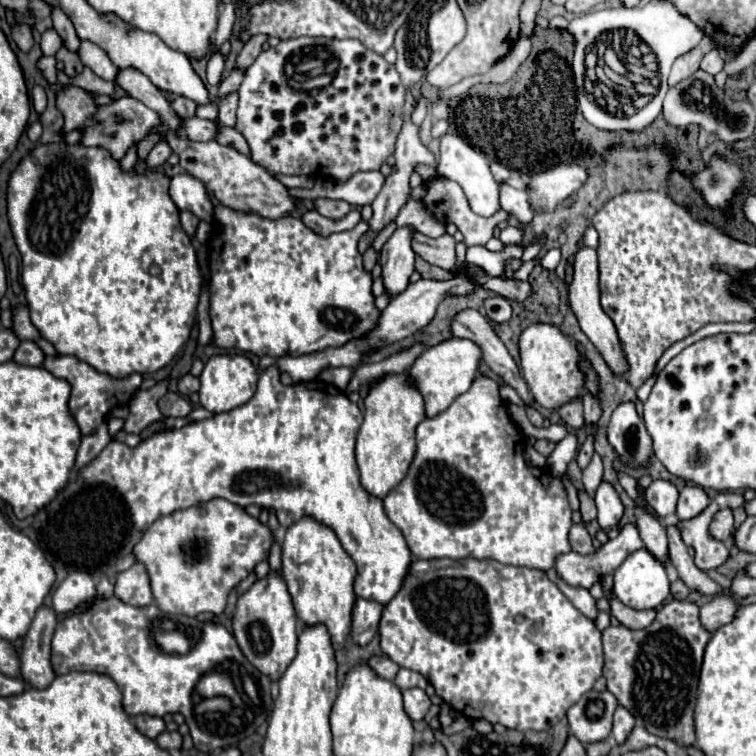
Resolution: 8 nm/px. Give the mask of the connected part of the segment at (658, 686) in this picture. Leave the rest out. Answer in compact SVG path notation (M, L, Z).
M671 600L667 602L659 612L657 612L657 618L653 620L653 624L649 628L643 628L643 630L629 630L625 626L609 626L603 630L603 650L605 650L605 666L603 666L603 676L607 680L607 690L611 694L615 694L615 698L619 700L621 706L625 706L633 716L639 716L645 724L645 728L655 734L655 736L661 736L661 738L671 738L675 740L677 744L683 744L683 746L691 746L695 744L695 732L693 732L693 708L695 708L695 692L697 692L697 682L699 682L699 670L701 670L701 660L703 660L703 650L705 650L705 644L709 642L711 634L705 632L705 628L701 628L701 622L699 622L699 608L691 602L679 602L679 600Z

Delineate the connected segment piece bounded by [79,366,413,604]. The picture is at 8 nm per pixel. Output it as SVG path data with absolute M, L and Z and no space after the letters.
M269 366L259 378L253 400L247 404L221 412L215 418L183 426L181 430L157 432L143 440L137 448L111 440L89 466L79 470L79 480L117 488L129 504L131 520L137 530L147 530L157 518L171 514L173 510L185 510L211 498L225 498L243 508L247 504L271 508L277 512L277 520L285 528L303 516L311 516L329 526L337 534L345 552L355 560L355 594L387 604L399 592L405 568L409 568L413 556L403 534L385 516L383 500L369 494L361 486L361 476L355 462L355 436L361 422L363 414L359 406L333 384L311 380L283 386L279 382L279 370Z

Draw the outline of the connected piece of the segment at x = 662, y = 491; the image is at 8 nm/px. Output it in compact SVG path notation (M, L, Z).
M653 480L651 486L645 490L647 494L647 502L653 506L653 510L659 516L669 516L675 514L675 506L677 506L677 498L679 498L679 490L673 482L669 480Z

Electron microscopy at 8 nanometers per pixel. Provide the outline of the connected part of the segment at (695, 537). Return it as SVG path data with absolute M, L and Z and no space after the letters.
M719 494L695 518L677 522L677 528L681 532L683 542L695 550L695 566L697 568L713 570L713 568L719 568L721 564L727 562L727 558L731 554L731 548L721 540L713 540L713 536L709 532L709 524L711 524L713 514L717 510L721 510L725 506L739 508L741 504L743 504L741 494Z

